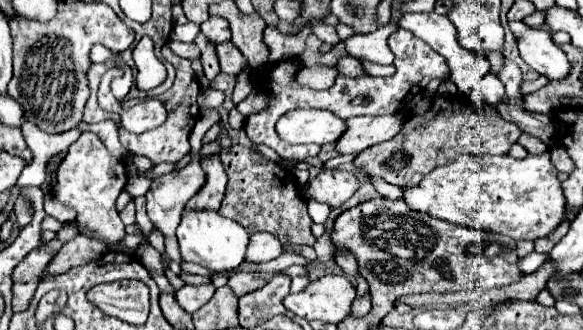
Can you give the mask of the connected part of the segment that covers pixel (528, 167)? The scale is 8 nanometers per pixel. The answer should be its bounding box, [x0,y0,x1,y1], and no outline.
[402,152,566,240]

